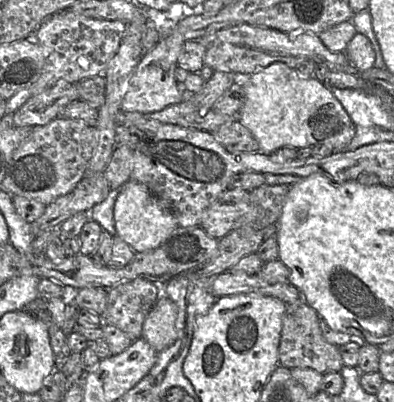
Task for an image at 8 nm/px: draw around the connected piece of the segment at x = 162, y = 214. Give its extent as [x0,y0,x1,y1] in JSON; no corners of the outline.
[113,180,178,253]

